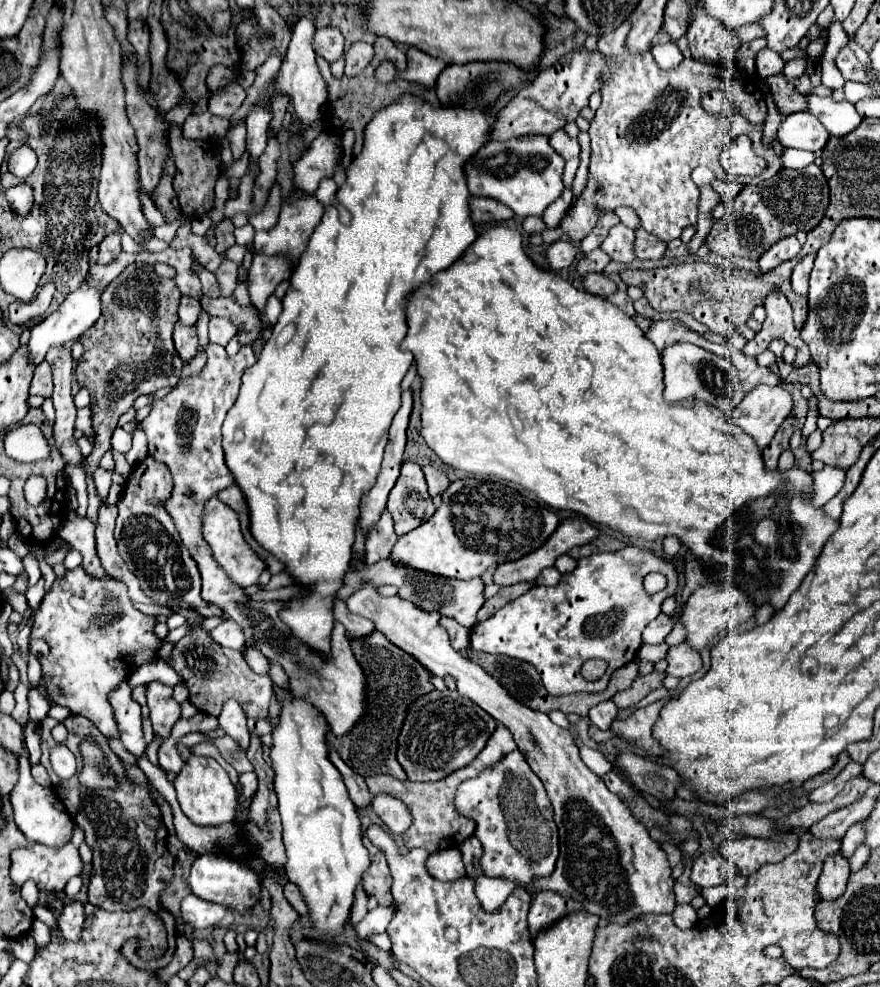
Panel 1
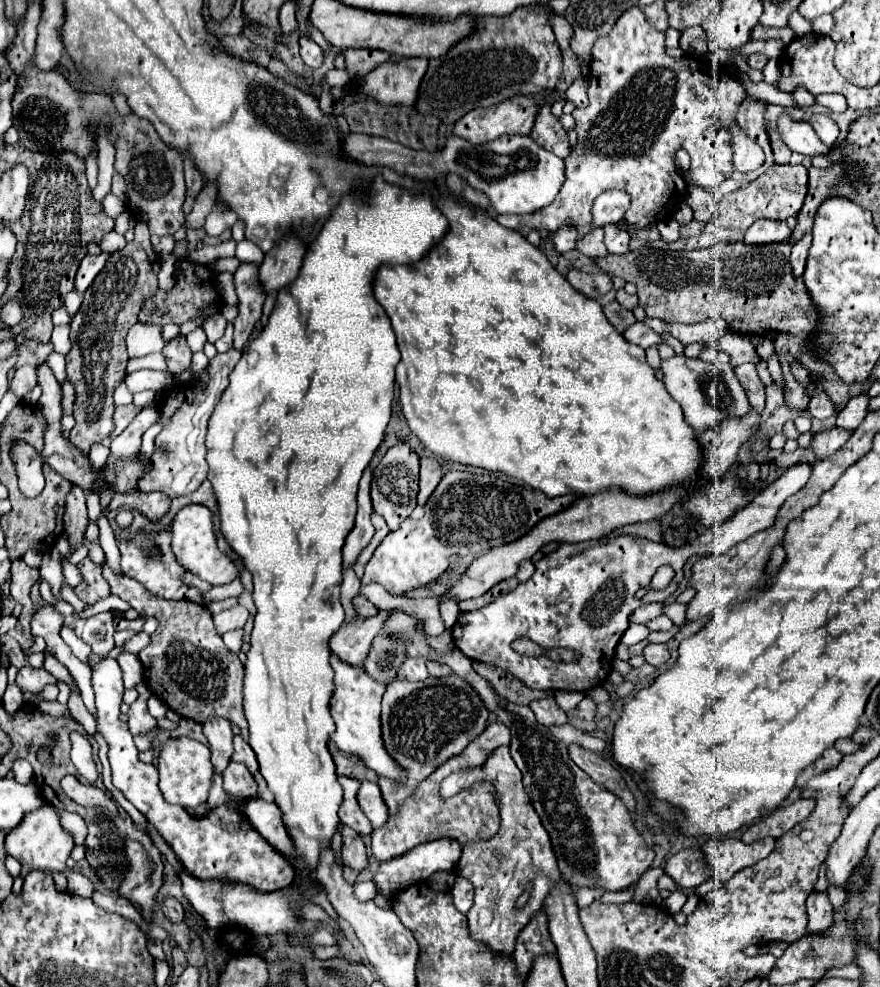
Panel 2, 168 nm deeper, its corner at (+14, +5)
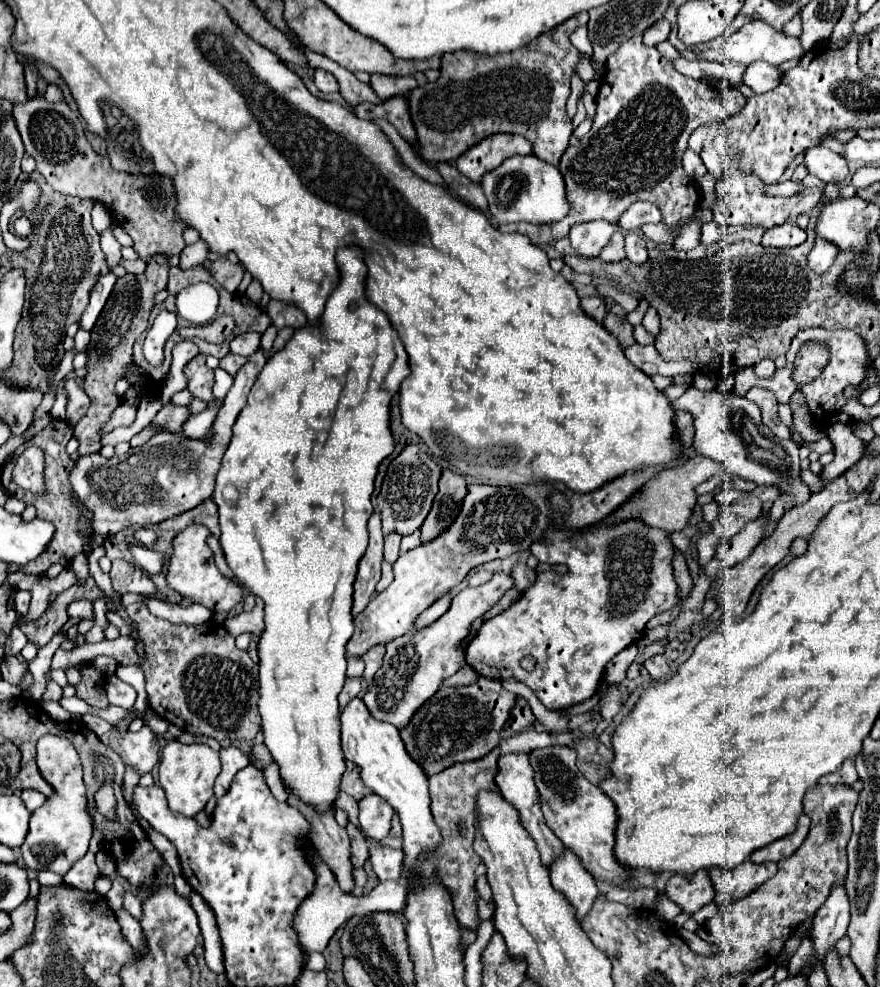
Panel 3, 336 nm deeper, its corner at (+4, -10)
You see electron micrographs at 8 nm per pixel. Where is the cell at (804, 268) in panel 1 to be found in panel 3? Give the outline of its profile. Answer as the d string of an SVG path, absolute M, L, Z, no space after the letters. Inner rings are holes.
M817 238L815 246L813 246L813 252L809 254L809 266L811 266L811 270L825 272L833 264L837 254L839 254L839 248L835 244L831 244L831 242L823 240L823 238Z

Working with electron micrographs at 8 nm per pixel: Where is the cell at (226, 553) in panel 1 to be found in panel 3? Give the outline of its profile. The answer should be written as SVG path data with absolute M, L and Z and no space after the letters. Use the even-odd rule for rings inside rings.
M193 524L191 528L179 532L173 538L173 552L169 556L169 570L167 570L167 584L171 590L181 594L183 598L189 598L197 604L203 604L211 612L229 612L241 602L241 586L225 576L219 574L213 552L207 546L207 536L209 530L203 528L201 524Z

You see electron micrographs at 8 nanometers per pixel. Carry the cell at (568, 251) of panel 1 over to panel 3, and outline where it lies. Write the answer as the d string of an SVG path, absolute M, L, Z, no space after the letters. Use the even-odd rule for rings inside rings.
M607 220L575 224L569 232L571 246L579 256L599 256L599 252L607 246L607 242L617 230L621 230L619 222L607 222Z

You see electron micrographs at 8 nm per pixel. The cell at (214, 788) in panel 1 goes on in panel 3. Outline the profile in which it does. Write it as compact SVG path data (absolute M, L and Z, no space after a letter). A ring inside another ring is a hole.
M169 740L159 760L159 784L167 794L169 808L183 816L195 816L201 812L213 796L213 784L219 772L219 752L211 750L207 744L181 744L179 740Z

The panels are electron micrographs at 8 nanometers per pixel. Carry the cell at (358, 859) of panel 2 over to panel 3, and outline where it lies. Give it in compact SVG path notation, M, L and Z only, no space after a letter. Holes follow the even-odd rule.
M347 824L347 834L349 834L349 838L351 838L351 864L355 866L355 868L361 868L363 864L365 864L365 860L369 858L369 850L367 850L367 842L365 842L365 838L361 836L361 832L359 832L359 828L355 826L355 824Z

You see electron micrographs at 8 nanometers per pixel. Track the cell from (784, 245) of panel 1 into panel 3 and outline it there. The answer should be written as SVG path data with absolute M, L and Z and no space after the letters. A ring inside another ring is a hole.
M783 222L763 234L763 246L775 246L775 248L787 248L787 246L799 246L807 238L805 230L801 230L795 222Z

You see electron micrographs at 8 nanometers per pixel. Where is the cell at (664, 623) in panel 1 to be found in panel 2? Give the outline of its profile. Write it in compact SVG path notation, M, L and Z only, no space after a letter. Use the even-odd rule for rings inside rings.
M661 615L661 617L653 619L653 621L649 621L647 629L649 631L669 631L669 629L673 629L673 623L671 623L671 619L667 615Z

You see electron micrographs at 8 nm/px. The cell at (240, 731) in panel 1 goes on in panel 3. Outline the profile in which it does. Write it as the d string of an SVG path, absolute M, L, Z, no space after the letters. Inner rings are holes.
M229 746L229 748L223 748L221 752L221 774L219 778L215 780L215 796L221 798L225 796L225 792L231 788L231 782L233 782L233 776L243 770L245 766L249 766L249 758L247 754L243 754L239 748L235 746Z

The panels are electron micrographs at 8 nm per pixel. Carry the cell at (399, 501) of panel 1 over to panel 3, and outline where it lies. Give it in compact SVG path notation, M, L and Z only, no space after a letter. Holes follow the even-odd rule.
M407 444L403 452L389 464L387 474L383 478L381 492L377 496L377 506L381 510L381 520L383 520L383 534L397 532L401 536L407 536L421 528L425 516L429 514L431 502L437 494L437 482L441 478L443 468L431 458L431 454L417 446L417 444Z

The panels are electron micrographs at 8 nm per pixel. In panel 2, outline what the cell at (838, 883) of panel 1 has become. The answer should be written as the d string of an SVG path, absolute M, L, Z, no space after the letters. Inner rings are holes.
M811 891L807 897L807 915L809 915L809 931L825 931L831 925L833 905L825 891Z

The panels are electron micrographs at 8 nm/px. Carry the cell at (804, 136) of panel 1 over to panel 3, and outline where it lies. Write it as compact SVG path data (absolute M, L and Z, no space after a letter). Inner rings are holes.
M811 148L811 152L805 152L805 166L809 170L809 174L817 176L819 180L827 182L843 182L849 174L847 162L843 160L843 156L831 152L829 148Z

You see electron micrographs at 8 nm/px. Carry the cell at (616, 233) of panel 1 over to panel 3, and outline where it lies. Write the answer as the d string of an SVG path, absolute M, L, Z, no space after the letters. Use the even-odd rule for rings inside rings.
M629 232L625 236L625 250L627 250L627 260L631 260L633 264L643 264L647 260L645 240L637 232Z

